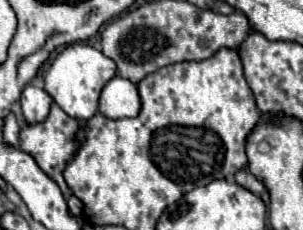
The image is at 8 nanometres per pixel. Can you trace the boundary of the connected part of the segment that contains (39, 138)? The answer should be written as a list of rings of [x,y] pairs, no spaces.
[[[52,104],[50,114],[46,116],[46,120],[42,120],[38,124],[24,124],[20,128],[20,134],[18,134],[20,150],[30,154],[36,160],[36,164],[60,186],[64,198],[72,196],[72,192],[70,192],[68,184],[64,182],[62,174],[64,174],[66,164],[74,158],[74,152],[78,150],[78,144],[80,144],[78,130],[80,130],[80,122],[76,118],[70,118],[62,108],[58,108],[58,104]]]

